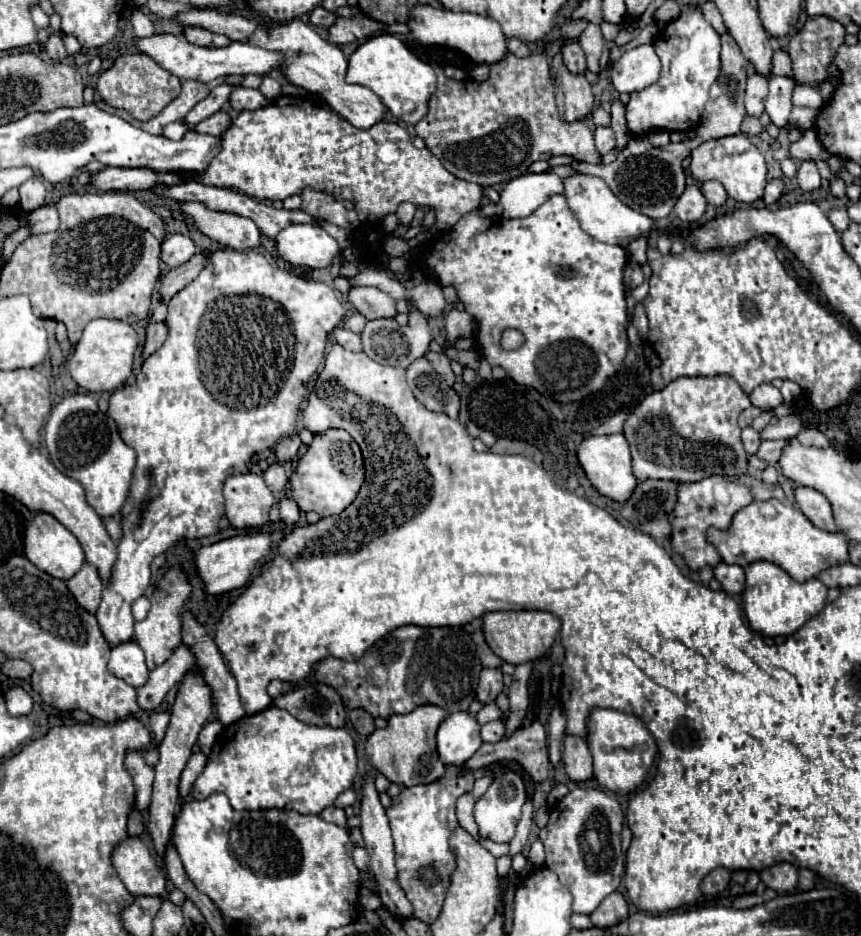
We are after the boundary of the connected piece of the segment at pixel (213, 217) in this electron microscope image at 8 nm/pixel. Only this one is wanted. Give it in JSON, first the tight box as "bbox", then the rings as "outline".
{"bbox":[180,202,260,250],"outline":[[[182,202],[180,208],[194,218],[202,234],[210,236],[222,246],[234,250],[252,250],[260,246],[260,230],[250,218],[226,212],[214,212],[200,202]]]}

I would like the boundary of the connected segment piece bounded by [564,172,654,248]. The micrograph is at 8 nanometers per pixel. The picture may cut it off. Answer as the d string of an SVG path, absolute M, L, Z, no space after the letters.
M576 172L568 178L564 178L564 198L566 198L572 214L578 218L582 230L586 234L590 234L592 238L606 242L606 244L616 244L616 246L628 248L630 242L648 234L654 226L652 218L648 218L640 212L634 212L632 208L622 204L612 194L612 190L606 186L606 182L602 182L602 178L598 178L598 176Z

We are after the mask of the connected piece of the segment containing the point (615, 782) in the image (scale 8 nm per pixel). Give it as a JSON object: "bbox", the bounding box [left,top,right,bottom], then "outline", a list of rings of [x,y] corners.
{"bbox":[586,708,656,794],"outline":[[[594,708],[588,716],[586,728],[588,728],[586,742],[594,758],[594,778],[600,782],[600,786],[612,792],[618,794],[632,792],[644,780],[656,756],[656,742],[650,730],[646,728],[644,720],[634,714]]]}

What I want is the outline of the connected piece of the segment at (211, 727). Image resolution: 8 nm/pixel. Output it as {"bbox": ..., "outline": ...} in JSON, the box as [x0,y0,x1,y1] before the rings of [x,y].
{"bbox":[198,720,222,756],"outline":[[[214,720],[214,722],[208,722],[202,730],[200,730],[200,736],[198,736],[198,746],[200,746],[200,750],[208,756],[210,754],[210,750],[212,750],[212,744],[214,744],[214,740],[216,740],[216,736],[222,732],[222,722],[218,722],[218,720]]]}

